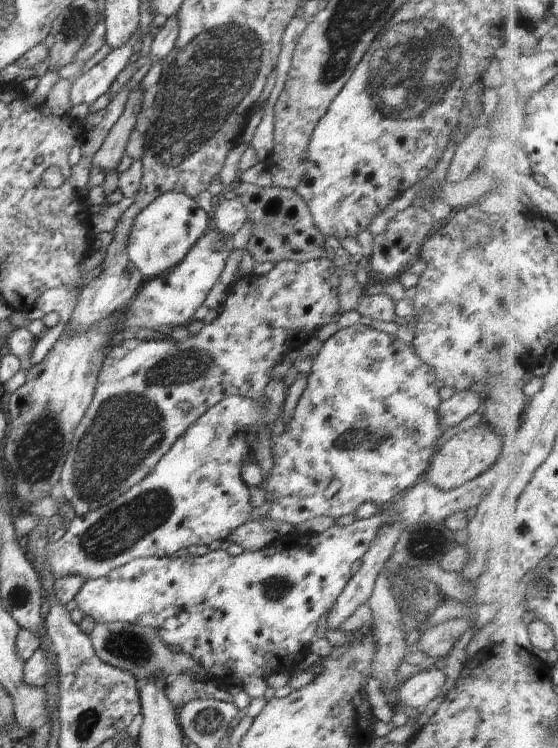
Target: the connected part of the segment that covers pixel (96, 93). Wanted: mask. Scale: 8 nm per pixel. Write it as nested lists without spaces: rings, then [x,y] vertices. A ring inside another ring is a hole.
[[[139,30],[136,35],[132,35],[132,38],[124,46],[119,49],[112,49],[101,62],[74,81],[68,96],[70,106],[76,106],[76,104],[88,104],[90,106],[102,94],[109,91],[108,88],[116,80],[116,76],[129,64],[128,60],[133,54],[132,49],[138,40],[138,32]]]

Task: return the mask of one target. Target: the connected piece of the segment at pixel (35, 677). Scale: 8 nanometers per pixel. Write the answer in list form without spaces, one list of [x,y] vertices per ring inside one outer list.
[[[38,649],[25,662],[23,673],[30,686],[44,687],[58,675],[57,656],[52,649]]]

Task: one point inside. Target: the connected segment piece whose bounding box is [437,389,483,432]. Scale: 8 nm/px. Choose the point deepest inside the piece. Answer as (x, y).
(461, 404)

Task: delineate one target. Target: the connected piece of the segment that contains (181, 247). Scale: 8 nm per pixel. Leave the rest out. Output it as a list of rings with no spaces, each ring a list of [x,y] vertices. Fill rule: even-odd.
[[[176,191],[161,194],[135,218],[126,245],[128,258],[145,279],[160,276],[184,260],[190,247],[208,231],[208,224],[208,213],[187,194]]]

